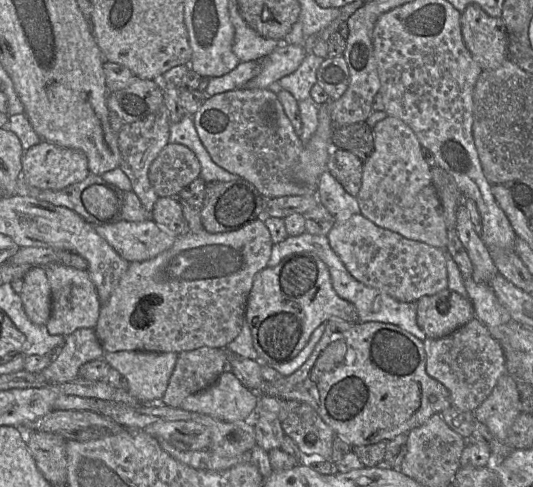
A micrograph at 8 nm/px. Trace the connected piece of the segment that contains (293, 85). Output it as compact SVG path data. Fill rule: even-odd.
M312 53L306 54L299 67L291 74L282 77L278 82L278 89L289 91L299 102L310 97L312 86L317 83L316 72L324 58Z

